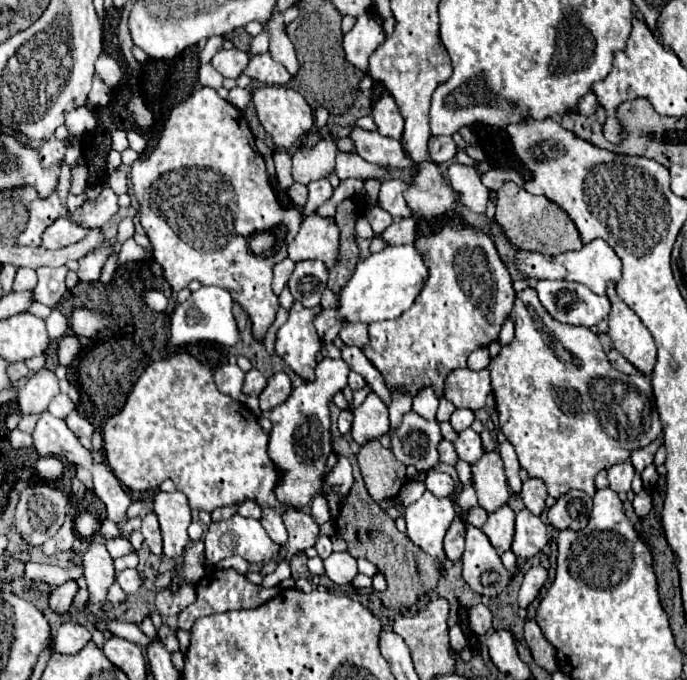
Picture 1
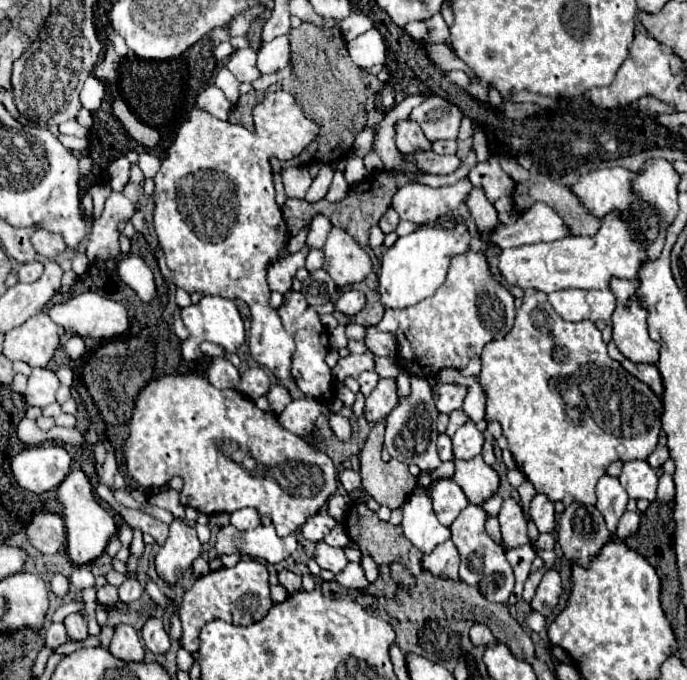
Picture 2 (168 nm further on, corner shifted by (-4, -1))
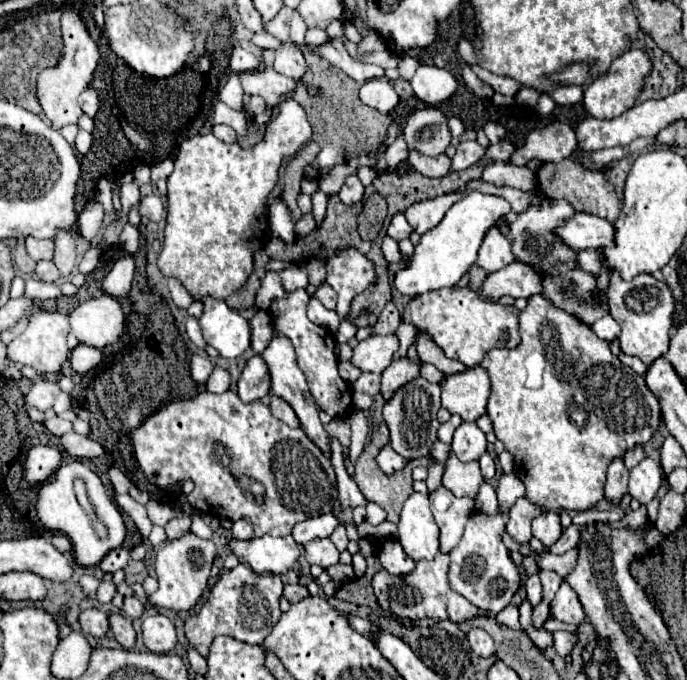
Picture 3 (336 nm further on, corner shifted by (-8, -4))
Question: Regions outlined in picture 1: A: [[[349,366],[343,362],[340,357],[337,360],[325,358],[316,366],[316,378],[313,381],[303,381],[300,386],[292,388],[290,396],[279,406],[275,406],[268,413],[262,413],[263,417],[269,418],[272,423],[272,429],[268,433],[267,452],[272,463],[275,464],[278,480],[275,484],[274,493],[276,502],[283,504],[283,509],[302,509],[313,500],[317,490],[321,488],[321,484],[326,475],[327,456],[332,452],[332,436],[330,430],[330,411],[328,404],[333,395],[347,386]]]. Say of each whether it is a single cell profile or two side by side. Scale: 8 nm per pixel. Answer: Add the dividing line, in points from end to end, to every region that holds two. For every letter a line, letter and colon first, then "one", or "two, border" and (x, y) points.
A: one

